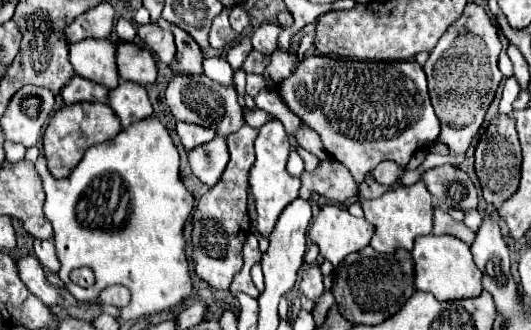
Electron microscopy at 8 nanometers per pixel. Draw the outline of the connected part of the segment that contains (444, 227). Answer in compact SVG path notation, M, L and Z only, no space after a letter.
M434 210L436 218L434 218L434 234L450 234L450 236L456 236L460 240L464 240L466 244L472 244L474 242L474 232L464 226L462 222L456 222L450 218L448 212L444 210Z

